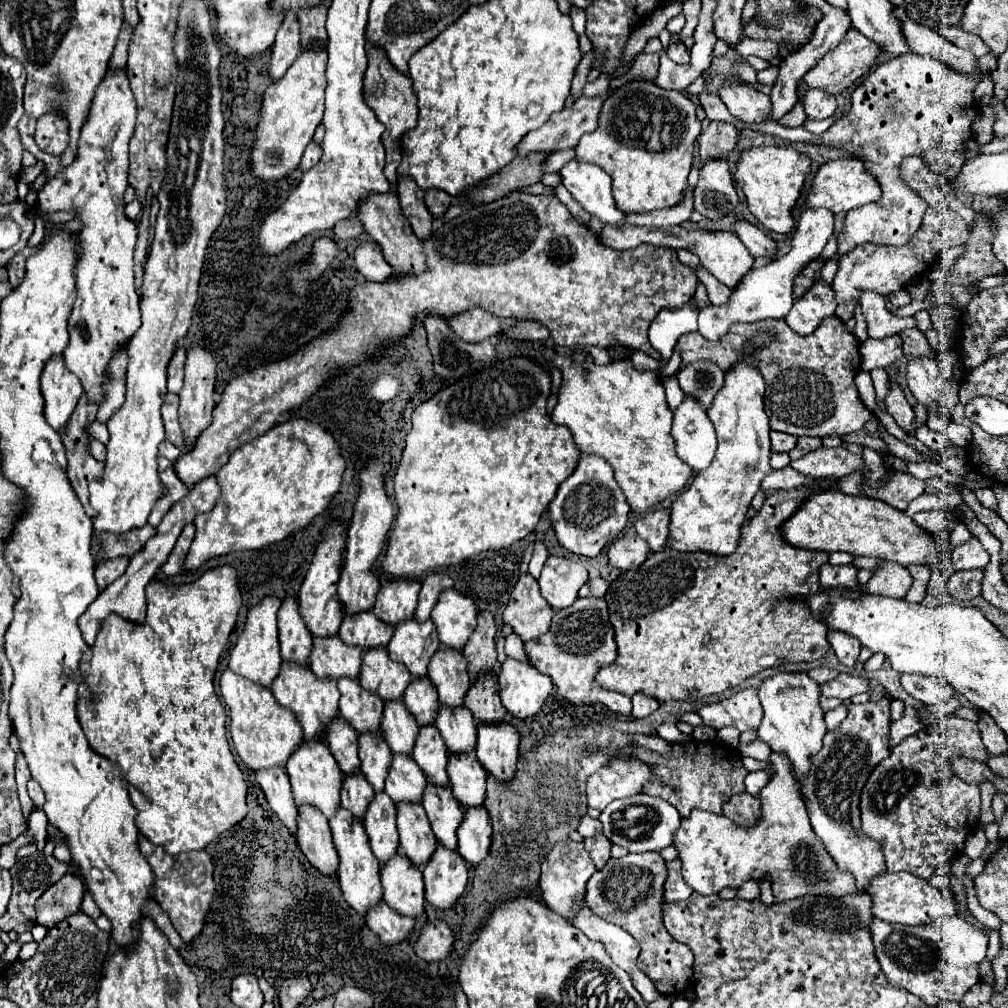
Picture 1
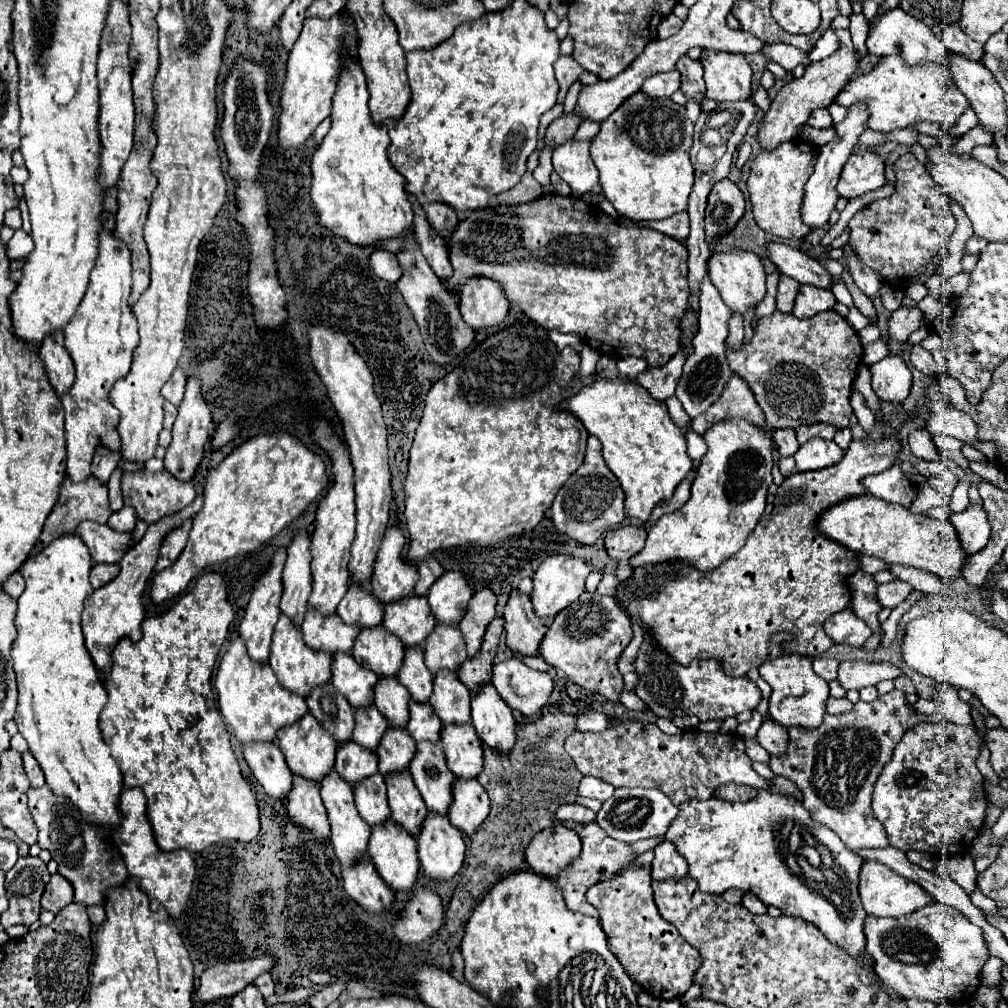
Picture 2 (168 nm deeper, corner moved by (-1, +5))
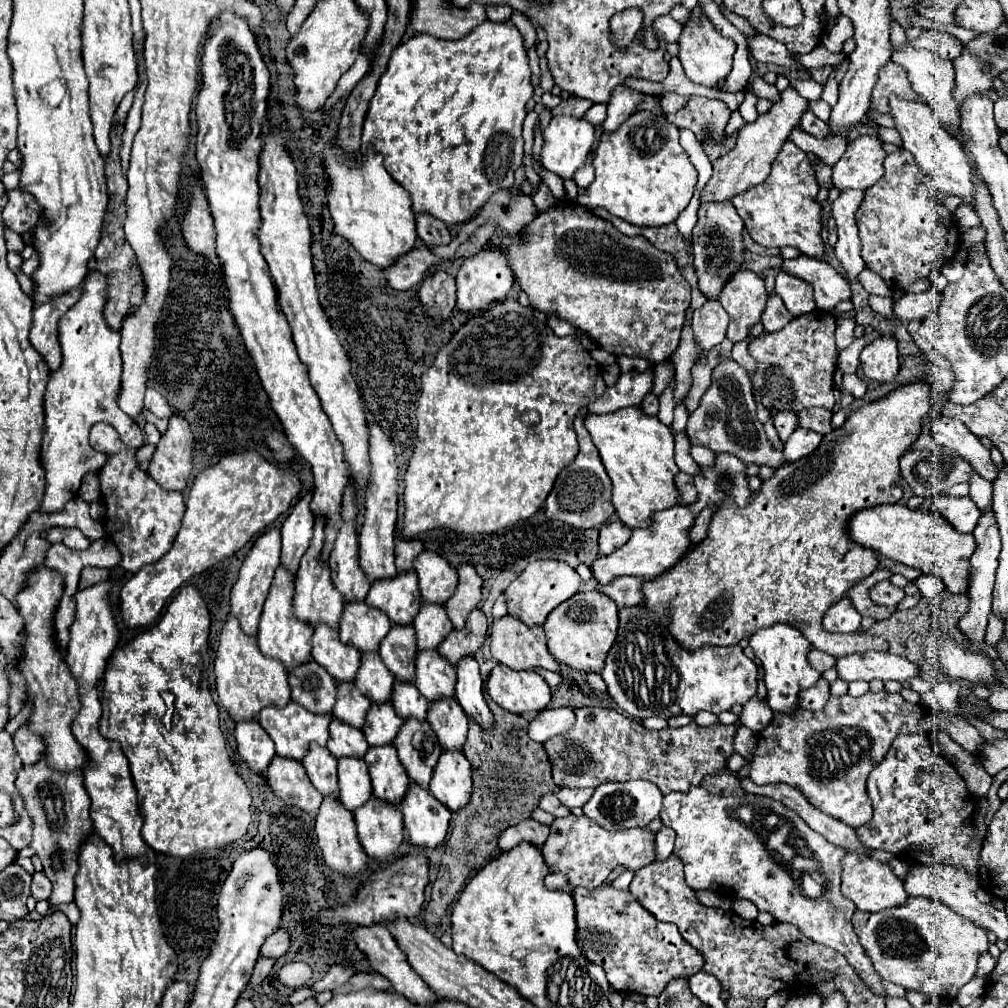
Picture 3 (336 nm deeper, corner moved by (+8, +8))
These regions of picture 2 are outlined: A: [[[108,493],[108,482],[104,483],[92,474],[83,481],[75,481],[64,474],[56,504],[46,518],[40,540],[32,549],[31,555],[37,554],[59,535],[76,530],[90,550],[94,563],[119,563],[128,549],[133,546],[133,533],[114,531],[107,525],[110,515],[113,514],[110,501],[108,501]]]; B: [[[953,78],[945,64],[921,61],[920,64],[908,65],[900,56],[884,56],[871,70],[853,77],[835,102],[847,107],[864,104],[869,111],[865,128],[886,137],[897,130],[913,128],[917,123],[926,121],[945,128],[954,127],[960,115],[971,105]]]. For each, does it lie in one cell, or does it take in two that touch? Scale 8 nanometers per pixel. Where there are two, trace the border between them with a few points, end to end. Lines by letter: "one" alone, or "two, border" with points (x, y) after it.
A: two, border (106, 524), (85, 519), (76, 529)
B: one

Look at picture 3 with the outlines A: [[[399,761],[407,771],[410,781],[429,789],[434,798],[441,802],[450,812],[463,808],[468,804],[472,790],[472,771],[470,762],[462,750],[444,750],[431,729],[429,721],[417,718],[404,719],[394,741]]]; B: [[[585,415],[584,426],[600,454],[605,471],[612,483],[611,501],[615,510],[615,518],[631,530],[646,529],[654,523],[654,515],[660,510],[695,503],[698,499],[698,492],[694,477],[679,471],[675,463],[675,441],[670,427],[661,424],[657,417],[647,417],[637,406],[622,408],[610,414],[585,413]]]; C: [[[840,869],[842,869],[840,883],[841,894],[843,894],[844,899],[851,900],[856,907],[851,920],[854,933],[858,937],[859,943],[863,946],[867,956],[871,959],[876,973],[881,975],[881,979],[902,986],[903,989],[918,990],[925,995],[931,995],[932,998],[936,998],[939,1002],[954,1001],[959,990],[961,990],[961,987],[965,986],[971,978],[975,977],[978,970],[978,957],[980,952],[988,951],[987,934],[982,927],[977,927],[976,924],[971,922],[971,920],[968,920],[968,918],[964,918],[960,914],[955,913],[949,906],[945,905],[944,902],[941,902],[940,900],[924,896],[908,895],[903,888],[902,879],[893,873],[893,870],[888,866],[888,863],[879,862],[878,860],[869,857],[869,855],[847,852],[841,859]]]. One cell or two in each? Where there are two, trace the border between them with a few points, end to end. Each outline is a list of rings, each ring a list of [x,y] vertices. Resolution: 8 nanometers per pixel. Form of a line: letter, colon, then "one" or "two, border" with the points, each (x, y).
A: two, border (442, 749), (431, 771), (430, 780), (427, 783), (428, 788)
B: two, border (680, 471), (674, 477), (674, 484), (679, 498), (684, 504)
C: two, border (909, 895), (902, 903), (893, 907), (885, 907), (879, 911), (856, 910)

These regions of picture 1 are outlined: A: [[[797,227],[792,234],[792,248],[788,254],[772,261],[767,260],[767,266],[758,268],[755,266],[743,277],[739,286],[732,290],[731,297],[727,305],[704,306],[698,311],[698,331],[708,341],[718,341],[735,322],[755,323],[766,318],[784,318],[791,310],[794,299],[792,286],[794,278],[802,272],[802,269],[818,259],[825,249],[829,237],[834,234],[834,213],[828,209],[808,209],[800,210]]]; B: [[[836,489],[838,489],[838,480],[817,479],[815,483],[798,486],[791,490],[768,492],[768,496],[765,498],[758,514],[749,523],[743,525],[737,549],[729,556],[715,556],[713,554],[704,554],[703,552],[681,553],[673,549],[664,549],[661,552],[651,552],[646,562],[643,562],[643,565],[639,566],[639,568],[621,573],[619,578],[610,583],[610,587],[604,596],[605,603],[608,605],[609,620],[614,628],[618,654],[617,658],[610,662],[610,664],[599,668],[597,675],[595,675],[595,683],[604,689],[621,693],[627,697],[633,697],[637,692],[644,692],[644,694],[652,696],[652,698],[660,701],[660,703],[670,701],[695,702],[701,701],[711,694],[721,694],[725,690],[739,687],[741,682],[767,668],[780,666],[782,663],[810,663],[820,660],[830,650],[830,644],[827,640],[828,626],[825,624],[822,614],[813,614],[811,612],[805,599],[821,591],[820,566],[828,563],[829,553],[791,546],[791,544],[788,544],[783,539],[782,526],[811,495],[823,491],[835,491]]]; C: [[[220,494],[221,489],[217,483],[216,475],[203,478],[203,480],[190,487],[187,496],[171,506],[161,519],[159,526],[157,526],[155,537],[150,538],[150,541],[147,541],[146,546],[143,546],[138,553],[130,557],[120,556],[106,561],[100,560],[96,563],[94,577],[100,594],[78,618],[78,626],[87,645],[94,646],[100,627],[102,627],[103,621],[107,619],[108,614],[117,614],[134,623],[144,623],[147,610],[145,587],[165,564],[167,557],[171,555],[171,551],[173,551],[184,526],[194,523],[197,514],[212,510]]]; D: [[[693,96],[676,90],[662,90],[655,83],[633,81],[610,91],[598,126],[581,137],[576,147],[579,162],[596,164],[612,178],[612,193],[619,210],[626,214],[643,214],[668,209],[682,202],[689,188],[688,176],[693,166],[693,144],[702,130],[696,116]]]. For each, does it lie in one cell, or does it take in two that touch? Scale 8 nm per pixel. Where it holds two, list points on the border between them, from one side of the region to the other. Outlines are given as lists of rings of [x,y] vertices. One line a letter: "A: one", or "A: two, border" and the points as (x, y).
A: one
B: one
C: two, border (129, 557), (128, 564), (122, 574), (100, 591)
D: one

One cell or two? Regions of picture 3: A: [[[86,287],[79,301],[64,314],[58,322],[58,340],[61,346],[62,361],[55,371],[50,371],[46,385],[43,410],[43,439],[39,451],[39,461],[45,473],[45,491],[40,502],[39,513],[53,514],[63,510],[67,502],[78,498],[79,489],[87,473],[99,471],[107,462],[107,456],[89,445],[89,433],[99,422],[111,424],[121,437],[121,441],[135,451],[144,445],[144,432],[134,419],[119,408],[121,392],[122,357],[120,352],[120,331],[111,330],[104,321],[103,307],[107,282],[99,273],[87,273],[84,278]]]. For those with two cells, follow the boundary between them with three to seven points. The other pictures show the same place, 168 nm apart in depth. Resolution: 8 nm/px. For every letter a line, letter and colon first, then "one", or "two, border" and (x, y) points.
A: one

